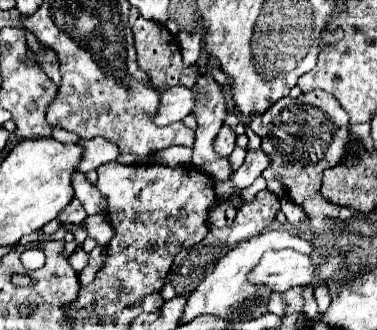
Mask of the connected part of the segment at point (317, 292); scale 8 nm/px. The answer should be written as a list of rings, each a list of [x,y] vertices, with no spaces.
[[[316,282],[313,284],[314,288],[314,298],[318,304],[319,311],[321,313],[326,312],[331,303],[331,295],[328,287],[323,284]]]

